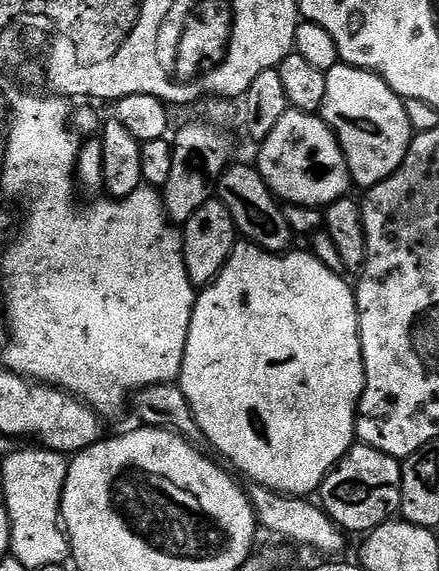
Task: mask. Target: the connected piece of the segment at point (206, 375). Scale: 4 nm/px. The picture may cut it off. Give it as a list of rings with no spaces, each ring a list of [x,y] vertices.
[[[239,242],[227,258],[223,270],[212,284],[200,289],[193,302],[191,326],[187,334],[187,346],[183,354],[183,366],[179,386],[193,411],[195,422],[201,428],[202,437],[210,440],[247,479],[254,485],[270,488],[283,496],[309,498],[320,489],[325,475],[348,454],[357,435],[357,405],[365,389],[365,363],[361,353],[361,331],[357,321],[357,297],[344,275],[327,270],[308,251],[290,250],[284,254],[264,252],[248,242]]]

